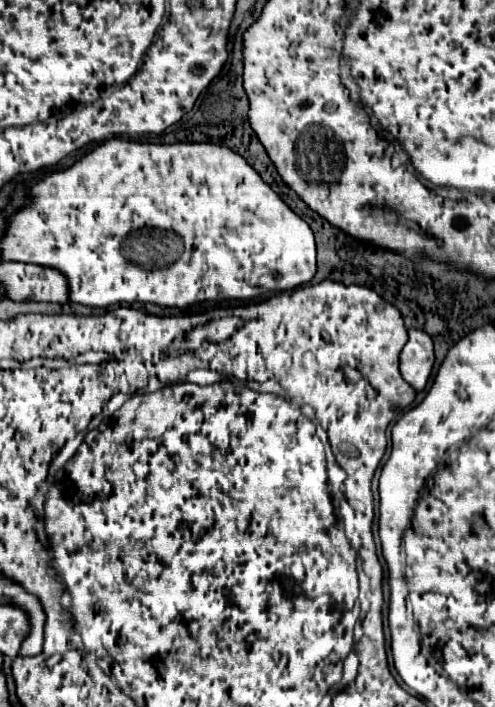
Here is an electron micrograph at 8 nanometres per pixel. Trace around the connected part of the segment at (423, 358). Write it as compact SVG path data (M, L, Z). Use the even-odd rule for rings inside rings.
M409 331L409 341L401 351L401 375L403 379L421 391L427 385L435 363L433 341L425 331Z

